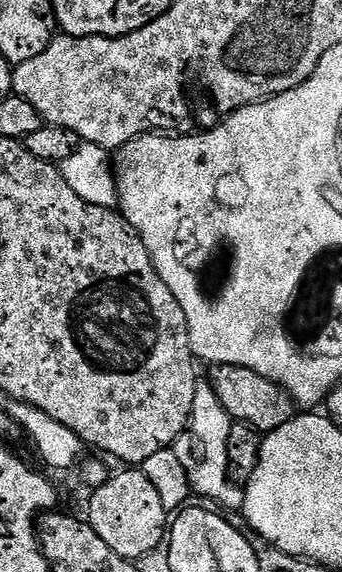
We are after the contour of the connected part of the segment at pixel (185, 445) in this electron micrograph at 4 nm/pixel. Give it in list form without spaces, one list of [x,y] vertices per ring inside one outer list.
[[[201,382],[193,398],[191,423],[187,425],[187,430],[179,435],[179,439],[173,445],[188,475],[192,493],[196,497],[204,496],[204,498],[199,498],[223,510],[232,510],[231,508],[239,510],[243,507],[244,489],[233,483],[231,475],[227,472],[227,443],[232,423],[231,417],[227,415],[227,411],[212,390],[210,383]]]

